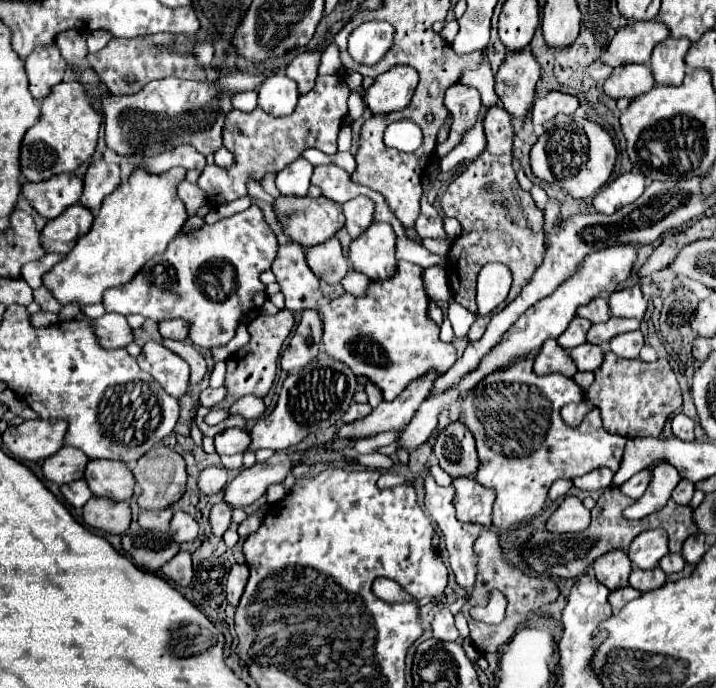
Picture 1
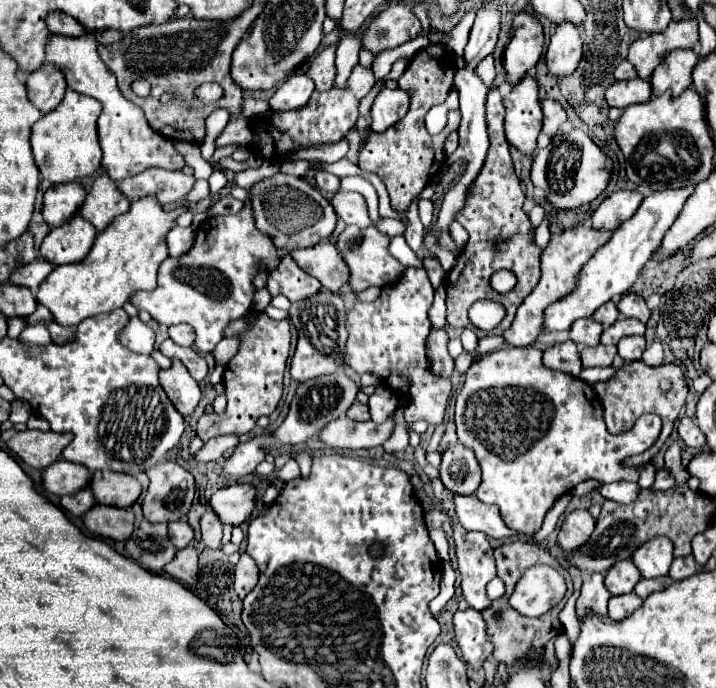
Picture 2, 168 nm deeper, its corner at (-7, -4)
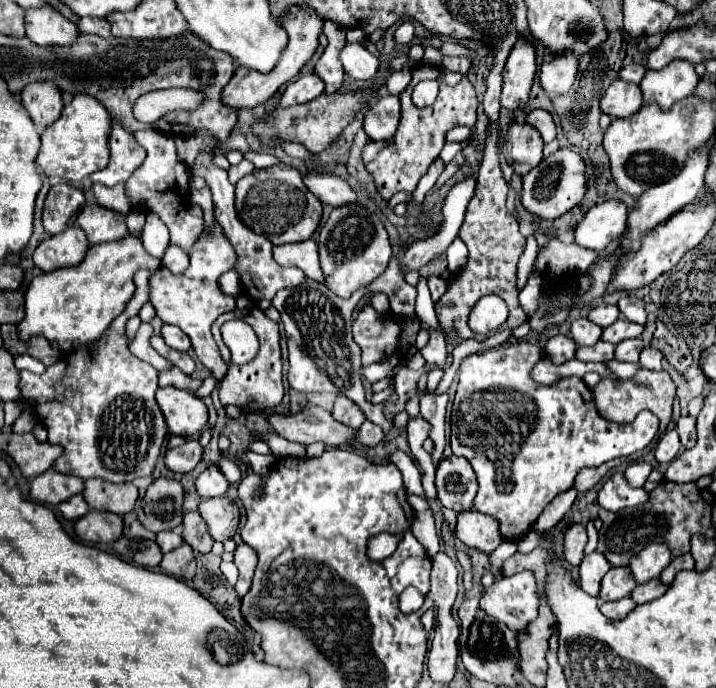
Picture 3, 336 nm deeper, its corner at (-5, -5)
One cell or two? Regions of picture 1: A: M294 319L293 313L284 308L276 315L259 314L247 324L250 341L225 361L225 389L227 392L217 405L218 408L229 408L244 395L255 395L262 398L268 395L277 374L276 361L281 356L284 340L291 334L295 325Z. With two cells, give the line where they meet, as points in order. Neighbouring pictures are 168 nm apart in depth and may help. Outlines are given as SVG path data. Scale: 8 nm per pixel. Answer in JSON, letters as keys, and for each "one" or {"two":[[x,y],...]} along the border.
{"A":"one"}

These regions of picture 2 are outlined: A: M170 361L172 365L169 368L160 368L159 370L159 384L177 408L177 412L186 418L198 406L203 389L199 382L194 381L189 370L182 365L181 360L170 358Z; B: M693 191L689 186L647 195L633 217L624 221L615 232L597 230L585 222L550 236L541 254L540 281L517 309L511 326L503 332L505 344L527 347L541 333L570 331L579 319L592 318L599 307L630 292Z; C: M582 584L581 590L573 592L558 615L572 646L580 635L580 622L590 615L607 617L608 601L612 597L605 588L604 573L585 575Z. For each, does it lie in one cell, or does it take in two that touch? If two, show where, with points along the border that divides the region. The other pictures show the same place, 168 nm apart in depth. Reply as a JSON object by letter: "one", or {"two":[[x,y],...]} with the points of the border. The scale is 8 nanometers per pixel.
{"A":"one","B":{"two":[[613,232],[579,270],[573,289],[543,310],[542,332]]},"C":{"two":[[579,591],[575,599],[575,614],[579,622]]}}

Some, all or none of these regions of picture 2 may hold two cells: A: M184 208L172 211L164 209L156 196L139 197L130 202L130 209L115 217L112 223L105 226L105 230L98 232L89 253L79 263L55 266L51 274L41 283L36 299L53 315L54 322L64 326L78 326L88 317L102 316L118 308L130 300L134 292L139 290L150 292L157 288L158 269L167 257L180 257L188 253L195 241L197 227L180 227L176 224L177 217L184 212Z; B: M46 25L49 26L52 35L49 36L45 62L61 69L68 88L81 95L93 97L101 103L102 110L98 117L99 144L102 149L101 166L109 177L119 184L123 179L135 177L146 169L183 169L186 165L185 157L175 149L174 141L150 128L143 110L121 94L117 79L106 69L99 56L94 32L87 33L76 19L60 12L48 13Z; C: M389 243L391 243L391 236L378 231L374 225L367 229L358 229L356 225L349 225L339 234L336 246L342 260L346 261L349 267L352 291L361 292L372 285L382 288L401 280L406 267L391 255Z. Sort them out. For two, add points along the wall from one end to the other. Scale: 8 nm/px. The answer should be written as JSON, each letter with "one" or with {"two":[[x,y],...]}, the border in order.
{"A":{"two":[[176,224],[165,236],[166,247],[170,255]]},"B":{"two":[[86,33],[75,37],[52,34]]},"C":"one"}

